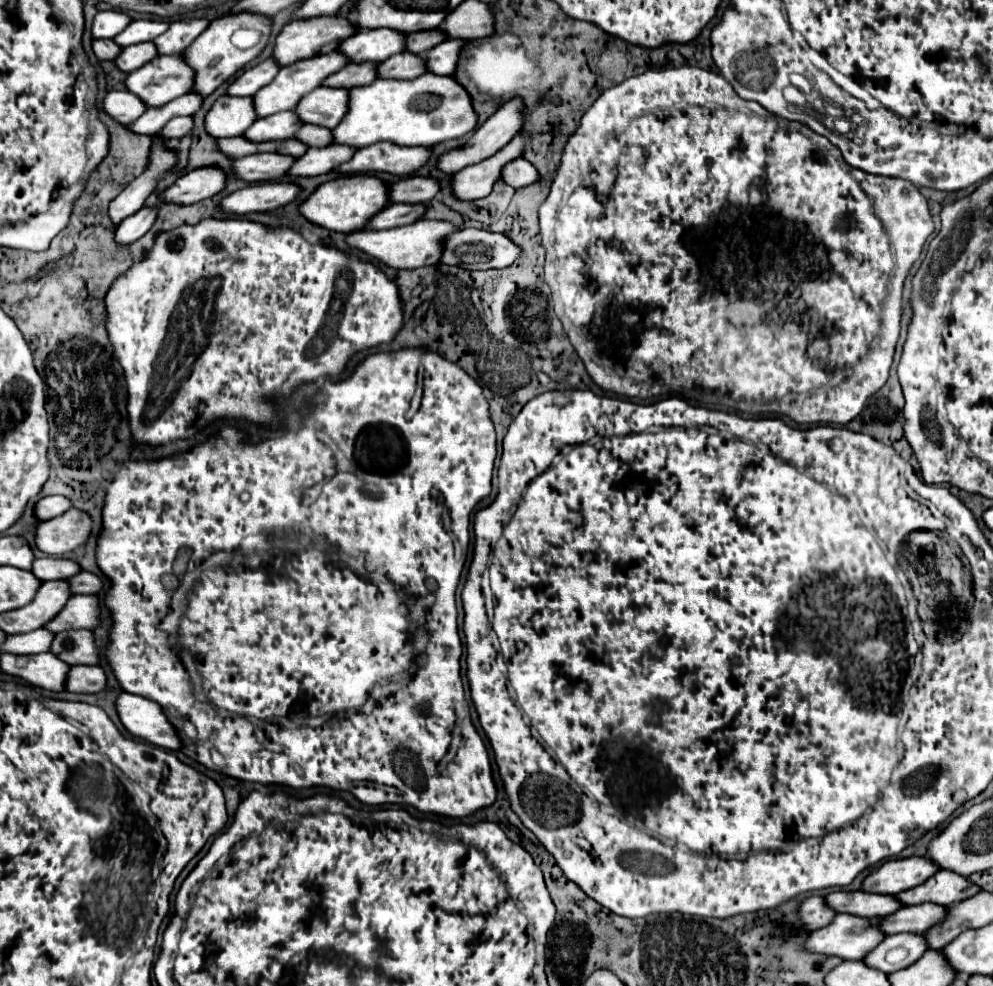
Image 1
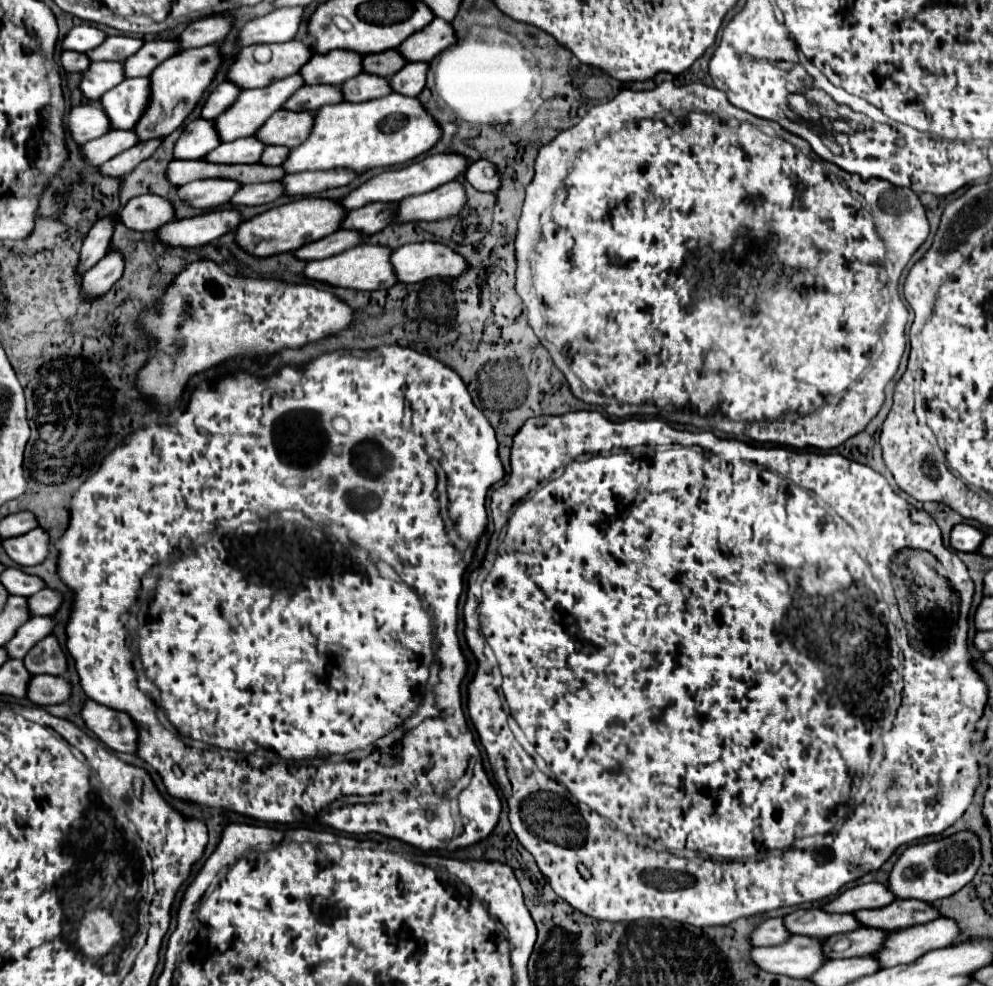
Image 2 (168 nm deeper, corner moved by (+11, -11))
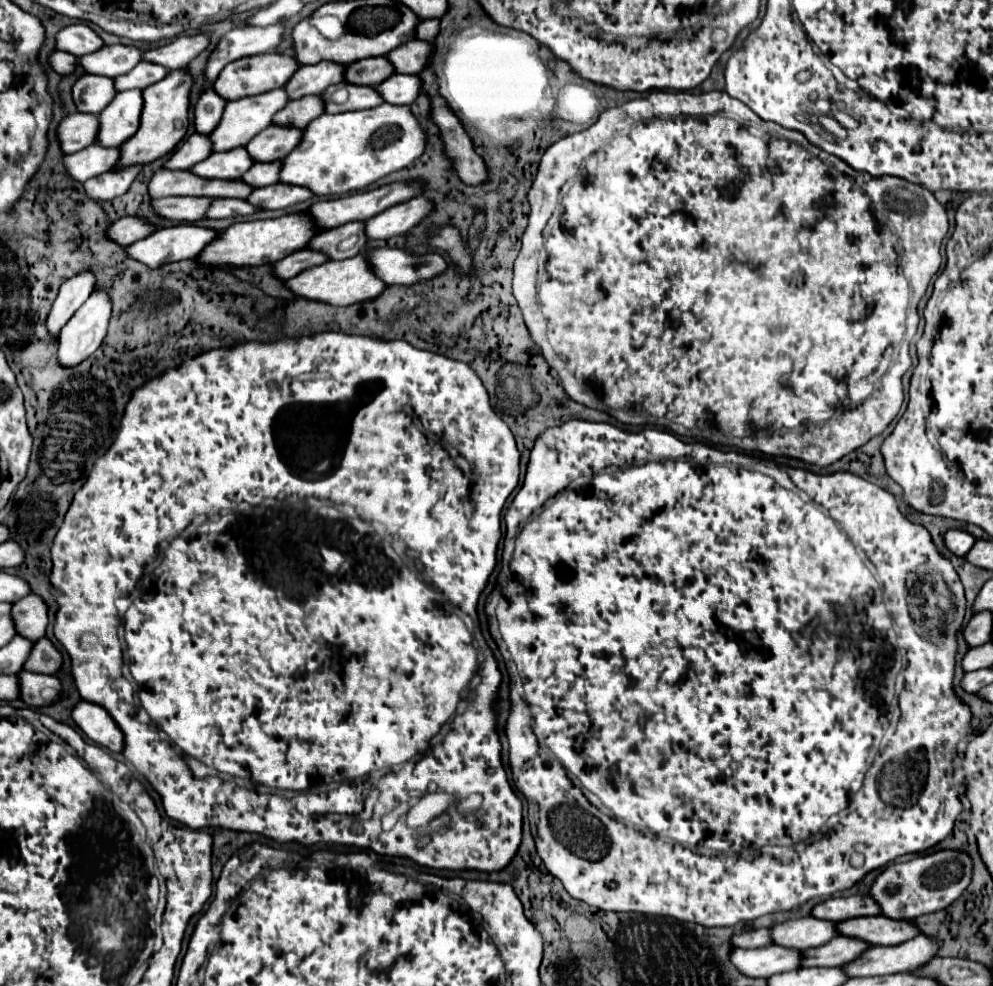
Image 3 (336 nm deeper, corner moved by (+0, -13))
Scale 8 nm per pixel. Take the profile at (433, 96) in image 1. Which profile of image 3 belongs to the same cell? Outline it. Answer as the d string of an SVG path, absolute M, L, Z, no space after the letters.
M384 102L370 110L322 114L304 130L302 142L282 160L280 180L308 186L316 196L362 190L382 176L402 170L426 150L426 132L410 106Z

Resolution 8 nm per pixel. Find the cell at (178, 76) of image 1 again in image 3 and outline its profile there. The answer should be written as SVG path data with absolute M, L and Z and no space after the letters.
M124 90L98 114L100 132L98 144L102 146L122 146L140 124L142 90Z

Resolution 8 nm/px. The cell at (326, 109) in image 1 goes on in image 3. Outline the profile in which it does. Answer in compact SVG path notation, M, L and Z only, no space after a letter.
M272 124L268 126L268 130L262 130L260 134L256 134L256 138L248 142L246 150L258 162L284 160L294 150L294 146L300 142L300 138L302 138L302 130L294 126Z

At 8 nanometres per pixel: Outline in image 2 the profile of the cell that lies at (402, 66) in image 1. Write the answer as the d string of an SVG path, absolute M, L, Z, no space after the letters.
M357 74L349 80L345 80L339 88L343 92L345 102L367 102L367 100L383 98L383 96L391 94L391 88L385 78L367 76L367 74Z

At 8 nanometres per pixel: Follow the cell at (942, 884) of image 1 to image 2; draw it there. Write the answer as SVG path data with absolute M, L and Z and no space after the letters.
M895 900L893 904L877 910L857 910L855 920L865 928L877 928L883 932L897 932L917 924L939 918L939 912L919 900Z

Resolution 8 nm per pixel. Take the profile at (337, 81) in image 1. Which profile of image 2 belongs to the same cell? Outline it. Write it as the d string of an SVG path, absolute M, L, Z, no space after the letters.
M319 84L319 86L301 86L287 102L285 102L285 110L293 110L293 112L315 112L325 104L339 104L343 102L341 90L337 86L329 86L329 84Z

